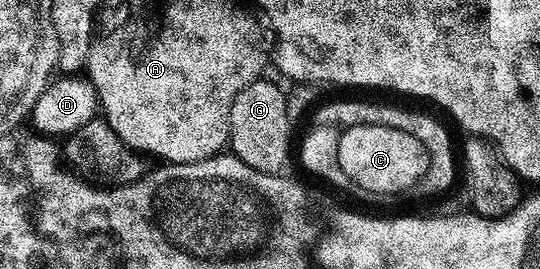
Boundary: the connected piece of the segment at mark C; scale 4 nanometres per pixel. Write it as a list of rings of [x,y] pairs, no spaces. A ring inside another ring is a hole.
[[[353,126],[339,133],[339,157],[341,170],[345,170],[352,185],[367,192],[380,192],[391,196],[394,192],[414,189],[429,166],[429,154],[413,134],[397,130],[393,126]]]

